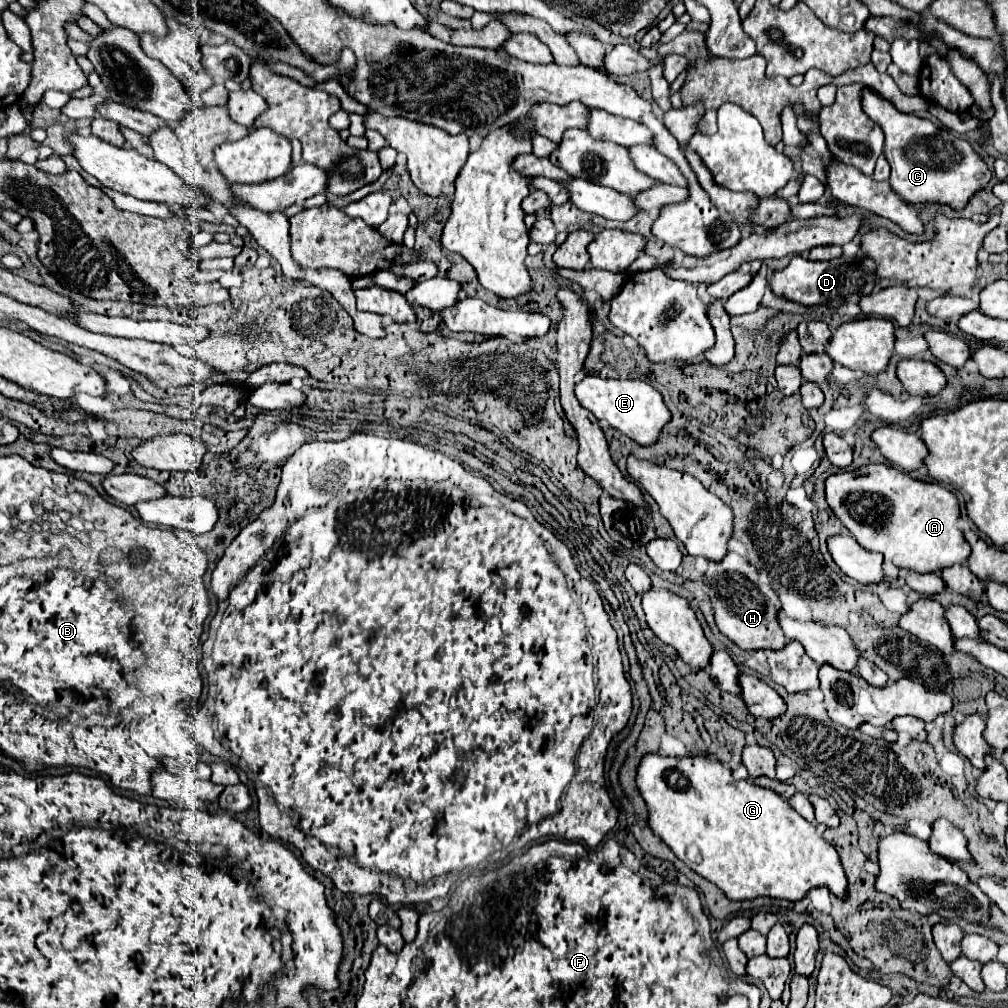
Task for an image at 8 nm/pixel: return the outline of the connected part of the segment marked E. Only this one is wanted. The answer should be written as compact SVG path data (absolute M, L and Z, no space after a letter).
M590 374L576 384L576 398L598 420L606 420L612 428L620 430L640 446L656 444L660 440L662 428L672 420L672 414L666 408L662 394L644 380L610 380Z

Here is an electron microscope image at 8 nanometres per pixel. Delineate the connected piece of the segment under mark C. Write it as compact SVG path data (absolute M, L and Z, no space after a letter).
M864 88L862 96L866 100L866 116L884 132L884 156L892 166L890 184L900 198L906 202L940 202L964 208L968 198L988 184L992 172L964 138L952 136L952 132L934 126L926 118L896 110L892 102L880 98L870 88Z

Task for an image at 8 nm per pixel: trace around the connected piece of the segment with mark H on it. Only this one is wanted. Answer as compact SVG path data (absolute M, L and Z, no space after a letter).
M728 552L718 562L708 562L704 584L712 586L712 608L718 630L744 650L774 650L786 644L786 638L776 622L780 600L768 584L758 582L758 572L742 556Z

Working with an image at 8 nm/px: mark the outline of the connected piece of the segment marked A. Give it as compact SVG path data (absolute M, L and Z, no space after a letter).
M868 464L858 470L838 472L826 478L826 500L838 520L848 528L848 532L870 552L880 552L884 562L898 568L914 570L920 574L942 574L954 564L964 564L970 558L970 544L966 542L962 530L958 528L960 504L958 498L936 482L922 482L910 478L906 472L884 464Z

